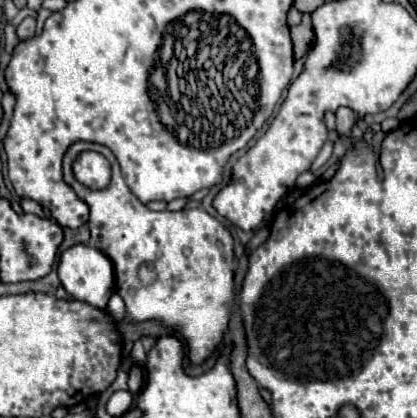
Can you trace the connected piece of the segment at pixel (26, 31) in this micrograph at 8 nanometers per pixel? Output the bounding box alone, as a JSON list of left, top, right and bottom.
[17,18,37,40]

